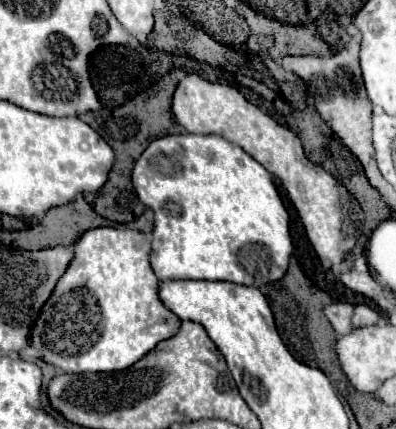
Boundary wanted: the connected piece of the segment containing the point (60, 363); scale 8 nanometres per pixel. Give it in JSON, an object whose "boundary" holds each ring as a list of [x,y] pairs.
{"boundary":[[[111,226],[89,228],[75,240],[73,252],[75,258],[71,266],[67,266],[63,278],[55,284],[51,298],[43,304],[43,310],[29,330],[29,344],[41,352],[47,364],[69,374],[123,370],[153,350],[157,342],[177,332],[181,320],[167,310],[157,296],[159,278],[149,266],[151,246],[147,246],[139,230]]]}

